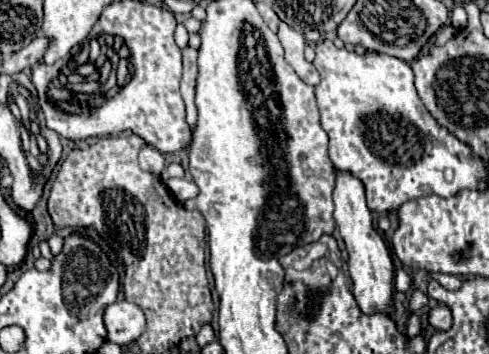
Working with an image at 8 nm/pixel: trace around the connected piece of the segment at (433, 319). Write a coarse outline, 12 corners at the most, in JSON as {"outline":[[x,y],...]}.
{"outline":[[446,306],[428,312],[428,324],[436,330],[452,326],[452,314]]}

